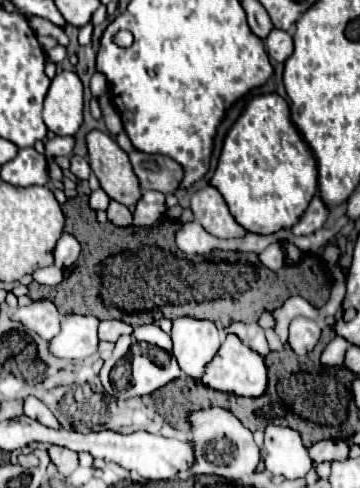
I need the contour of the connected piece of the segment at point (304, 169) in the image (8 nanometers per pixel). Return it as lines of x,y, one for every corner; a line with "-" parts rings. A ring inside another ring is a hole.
279,94
255,96
227,132
211,184
223,194
233,218
255,234
291,230
317,194
317,160
291,120
289,104

